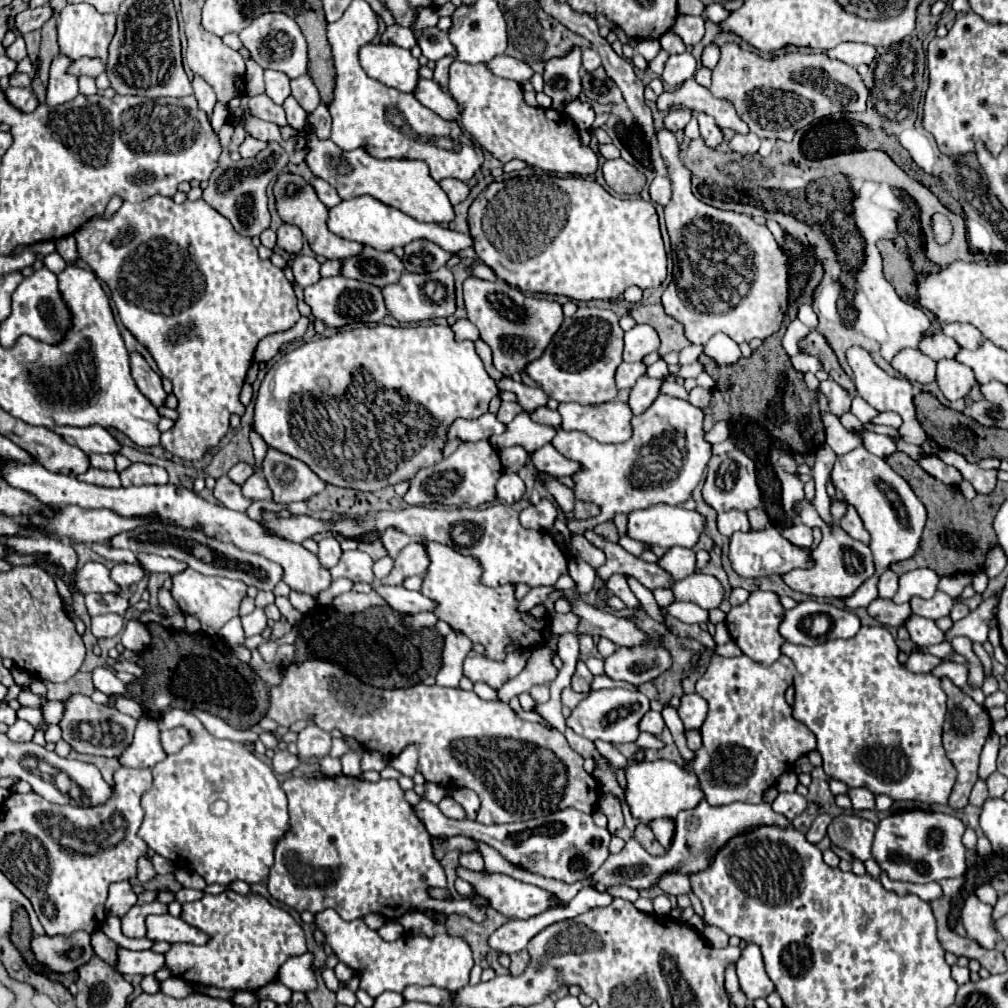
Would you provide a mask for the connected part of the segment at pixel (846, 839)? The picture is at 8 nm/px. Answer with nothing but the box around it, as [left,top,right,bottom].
[827,814,875,862]

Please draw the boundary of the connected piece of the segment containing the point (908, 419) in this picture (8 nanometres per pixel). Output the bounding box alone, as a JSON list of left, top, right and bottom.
[847,346,927,446]

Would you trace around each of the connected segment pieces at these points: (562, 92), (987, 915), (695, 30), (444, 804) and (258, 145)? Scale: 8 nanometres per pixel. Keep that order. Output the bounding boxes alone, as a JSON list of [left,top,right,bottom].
[[543,50,581,112],[961,896,999,950],[673,14,705,46],[439,796,467,820],[239,134,269,158]]

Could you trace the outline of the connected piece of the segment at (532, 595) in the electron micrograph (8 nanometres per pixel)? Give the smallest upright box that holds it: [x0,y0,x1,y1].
[519,586,553,610]

